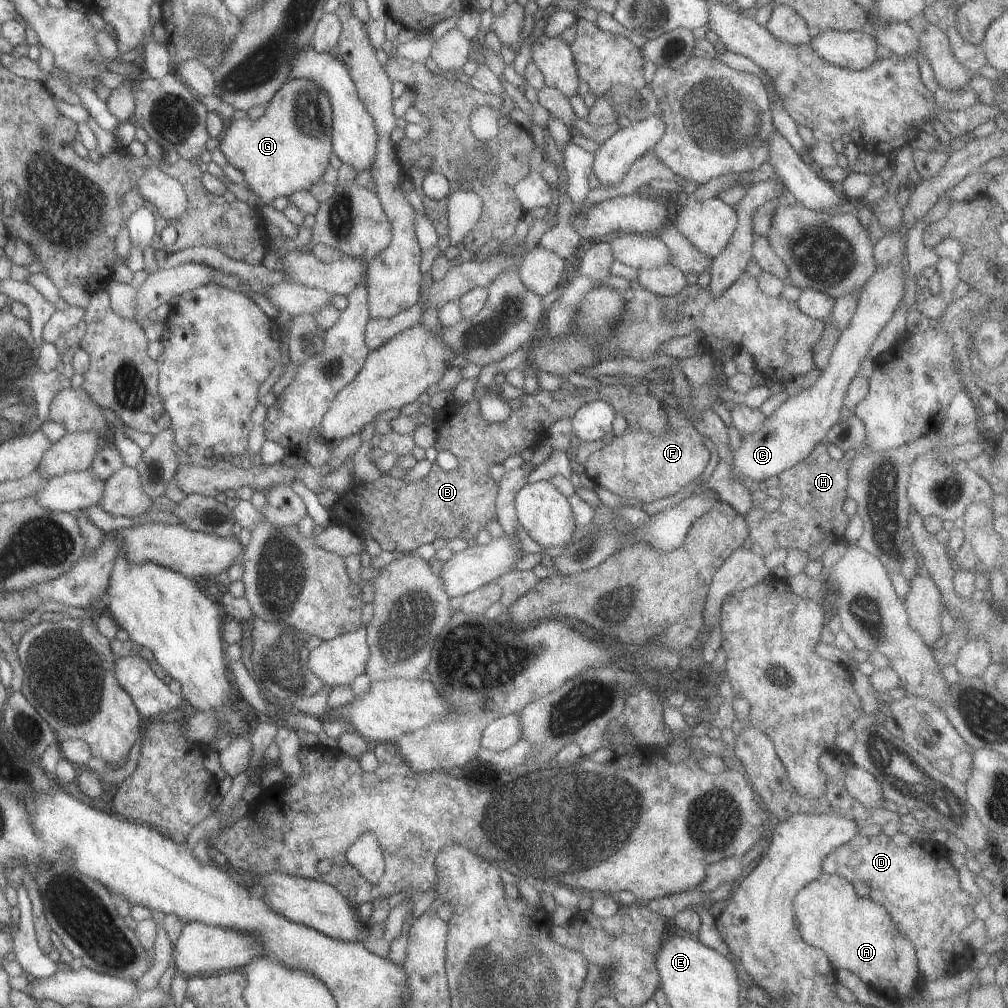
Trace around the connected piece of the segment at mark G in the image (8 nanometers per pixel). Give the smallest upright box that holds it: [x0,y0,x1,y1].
[218,79,331,205]

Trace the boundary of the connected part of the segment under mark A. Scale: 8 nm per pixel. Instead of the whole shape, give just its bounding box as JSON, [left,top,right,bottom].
[791,872,919,1005]

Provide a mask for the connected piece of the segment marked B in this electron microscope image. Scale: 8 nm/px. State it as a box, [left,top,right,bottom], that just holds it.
[328,380,666,554]

